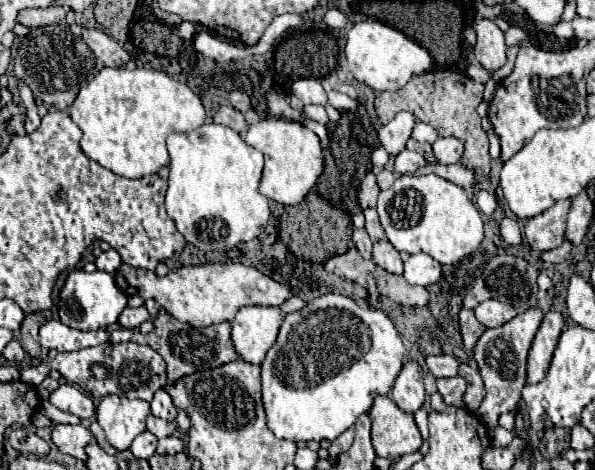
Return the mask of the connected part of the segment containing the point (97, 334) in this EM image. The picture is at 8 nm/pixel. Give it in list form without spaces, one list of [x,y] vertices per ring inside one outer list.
[[[49,320],[39,330],[39,344],[47,350],[59,350],[59,352],[75,352],[89,346],[99,346],[107,340],[109,340],[107,330],[81,332],[65,326],[59,320]]]

